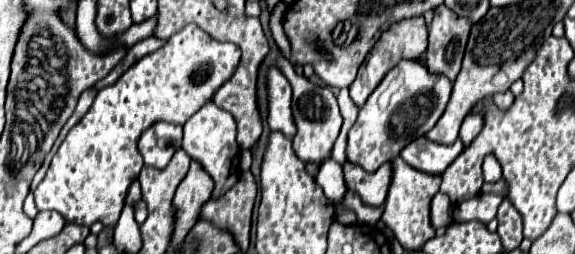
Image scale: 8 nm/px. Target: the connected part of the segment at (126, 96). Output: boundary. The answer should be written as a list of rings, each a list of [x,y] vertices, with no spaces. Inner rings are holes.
[[[188,24],[186,28],[170,36],[162,48],[138,60],[112,86],[102,88],[96,94],[90,110],[68,132],[66,140],[54,154],[44,180],[34,190],[36,208],[56,210],[66,218],[66,222],[74,222],[82,226],[92,226],[98,220],[104,226],[114,226],[124,206],[128,186],[132,178],[136,178],[144,166],[138,146],[136,146],[140,134],[148,126],[160,120],[172,122],[172,124],[184,124],[196,110],[200,110],[200,106],[204,106],[204,102],[208,102],[214,96],[214,92],[224,82],[226,82],[226,44],[210,38],[196,24]]]

